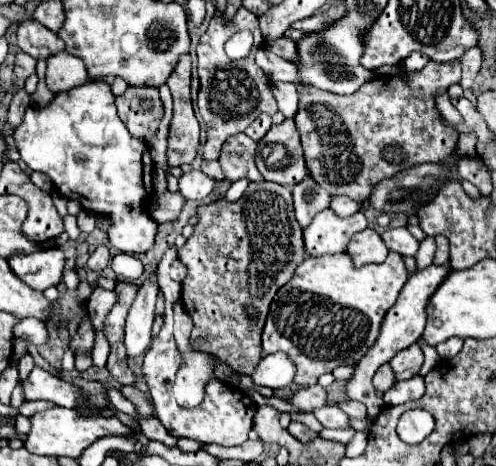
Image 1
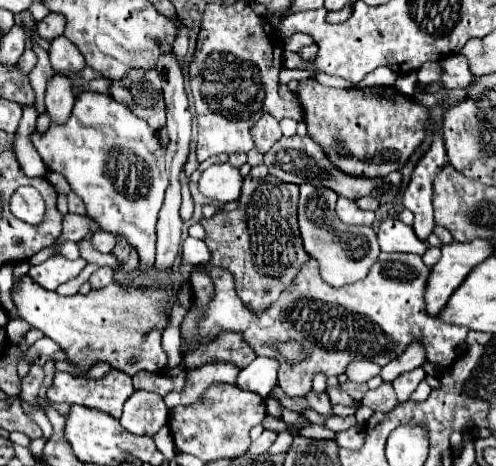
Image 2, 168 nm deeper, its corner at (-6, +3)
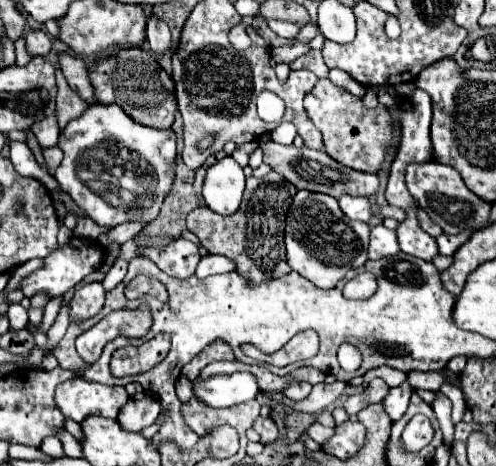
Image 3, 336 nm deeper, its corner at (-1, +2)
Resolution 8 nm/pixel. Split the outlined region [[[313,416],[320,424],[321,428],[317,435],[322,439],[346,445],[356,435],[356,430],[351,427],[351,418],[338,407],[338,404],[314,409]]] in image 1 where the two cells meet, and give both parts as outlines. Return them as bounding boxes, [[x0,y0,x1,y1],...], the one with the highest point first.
[[313,404,351,430],[317,427,356,444]]

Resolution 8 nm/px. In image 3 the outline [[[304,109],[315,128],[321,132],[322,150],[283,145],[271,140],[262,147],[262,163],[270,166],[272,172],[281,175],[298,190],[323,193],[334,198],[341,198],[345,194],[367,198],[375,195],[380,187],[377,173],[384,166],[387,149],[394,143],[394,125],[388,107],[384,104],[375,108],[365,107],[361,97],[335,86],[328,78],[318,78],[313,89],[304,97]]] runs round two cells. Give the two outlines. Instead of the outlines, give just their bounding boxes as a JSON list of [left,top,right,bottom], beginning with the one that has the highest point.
[[304,78,394,174],[262,140,380,198]]

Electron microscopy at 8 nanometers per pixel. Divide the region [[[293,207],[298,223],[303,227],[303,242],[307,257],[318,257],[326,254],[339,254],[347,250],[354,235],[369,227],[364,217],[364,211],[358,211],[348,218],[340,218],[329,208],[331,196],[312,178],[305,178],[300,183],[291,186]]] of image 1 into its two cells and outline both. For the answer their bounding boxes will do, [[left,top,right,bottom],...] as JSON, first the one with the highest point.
[[291,178,331,228],[302,208,369,257]]

